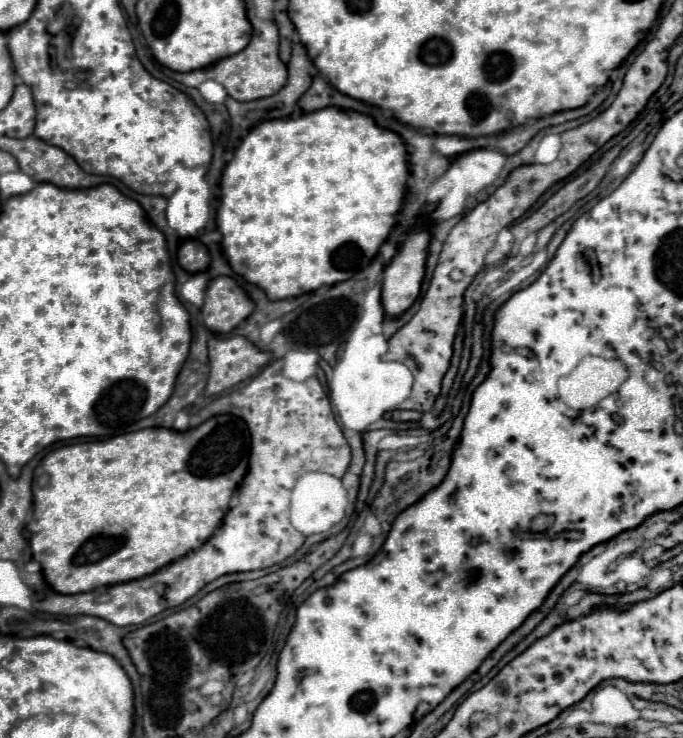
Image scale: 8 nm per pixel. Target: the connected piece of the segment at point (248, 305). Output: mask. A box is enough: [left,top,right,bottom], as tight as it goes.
[202,276,254,334]

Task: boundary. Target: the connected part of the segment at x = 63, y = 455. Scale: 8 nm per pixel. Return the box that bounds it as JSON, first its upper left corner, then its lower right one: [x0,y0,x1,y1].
[28,416,250,594]

